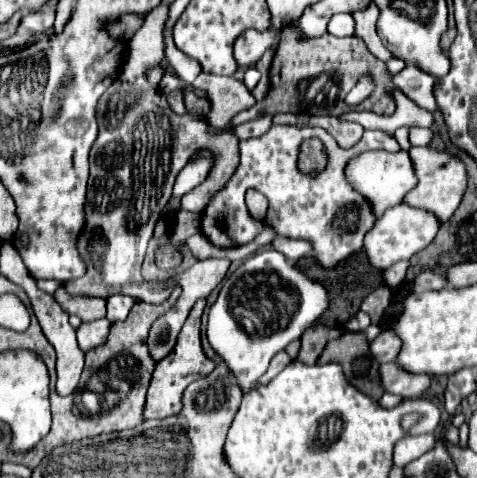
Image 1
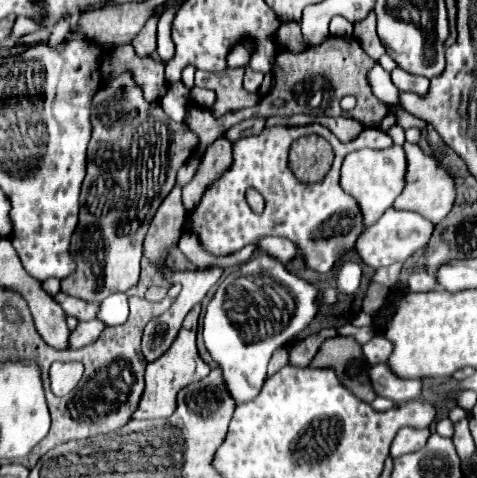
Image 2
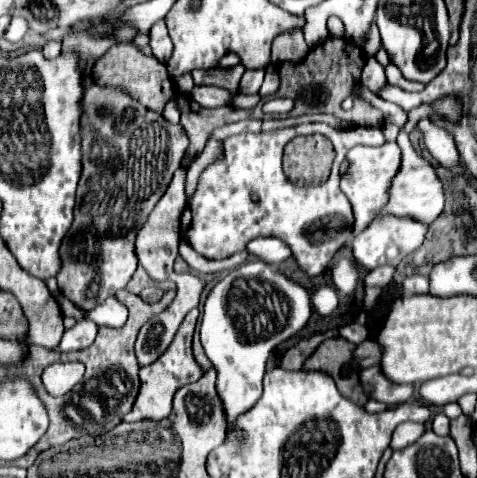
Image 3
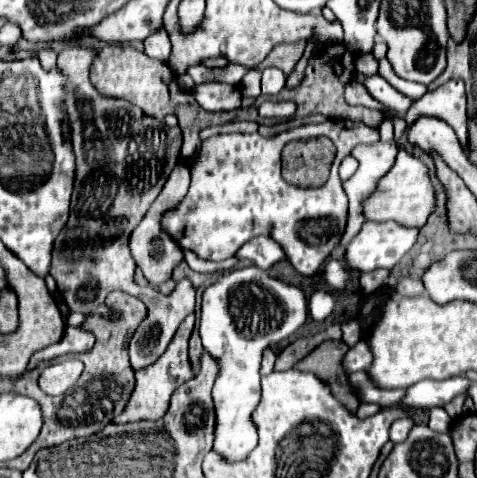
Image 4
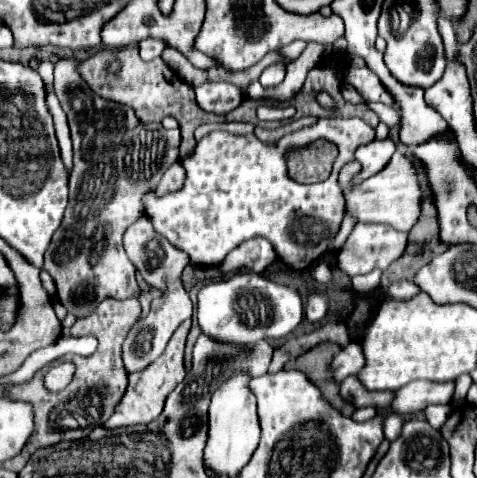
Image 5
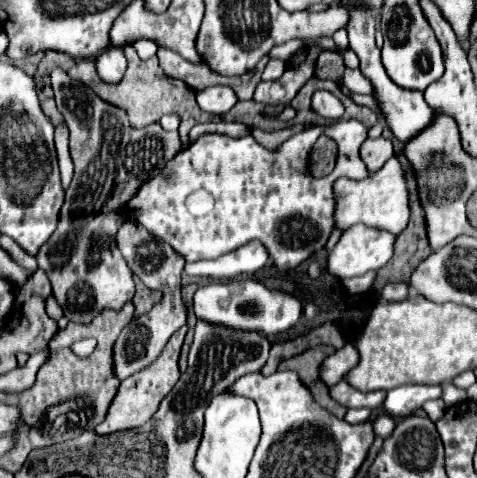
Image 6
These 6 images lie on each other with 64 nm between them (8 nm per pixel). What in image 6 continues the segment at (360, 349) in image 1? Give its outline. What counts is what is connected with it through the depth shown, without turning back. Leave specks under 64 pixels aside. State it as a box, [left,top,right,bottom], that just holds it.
[278,346,346,418]

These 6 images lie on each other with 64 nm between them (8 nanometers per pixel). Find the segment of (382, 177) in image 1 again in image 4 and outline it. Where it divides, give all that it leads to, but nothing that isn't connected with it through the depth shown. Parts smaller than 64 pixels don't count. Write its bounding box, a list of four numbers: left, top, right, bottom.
[340,140,398,246]

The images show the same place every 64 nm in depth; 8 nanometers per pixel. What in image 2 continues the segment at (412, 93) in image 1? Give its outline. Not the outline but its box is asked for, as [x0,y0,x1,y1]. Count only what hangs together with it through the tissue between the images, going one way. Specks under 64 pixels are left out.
[392,68,428,94]

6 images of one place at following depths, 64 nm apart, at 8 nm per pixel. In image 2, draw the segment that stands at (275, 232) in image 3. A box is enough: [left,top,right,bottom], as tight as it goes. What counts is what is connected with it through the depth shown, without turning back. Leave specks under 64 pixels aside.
[188,124,392,272]

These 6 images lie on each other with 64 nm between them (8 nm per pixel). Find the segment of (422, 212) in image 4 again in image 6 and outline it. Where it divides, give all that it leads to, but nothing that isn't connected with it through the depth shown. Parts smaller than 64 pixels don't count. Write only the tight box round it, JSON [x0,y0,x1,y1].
[334,158,410,234]

